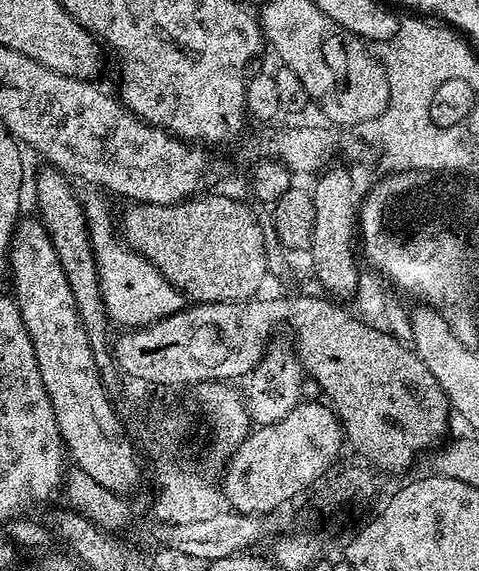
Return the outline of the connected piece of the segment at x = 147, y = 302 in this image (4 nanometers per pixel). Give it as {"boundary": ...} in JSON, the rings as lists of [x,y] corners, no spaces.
{"boundary":[[[87,201],[83,210],[88,222],[89,240],[96,255],[101,300],[113,325],[121,324],[119,327],[124,330],[143,328],[185,307],[186,300],[182,293],[145,256],[141,256],[121,237],[121,241],[116,237],[118,224],[112,221],[112,208],[106,201]]]}

